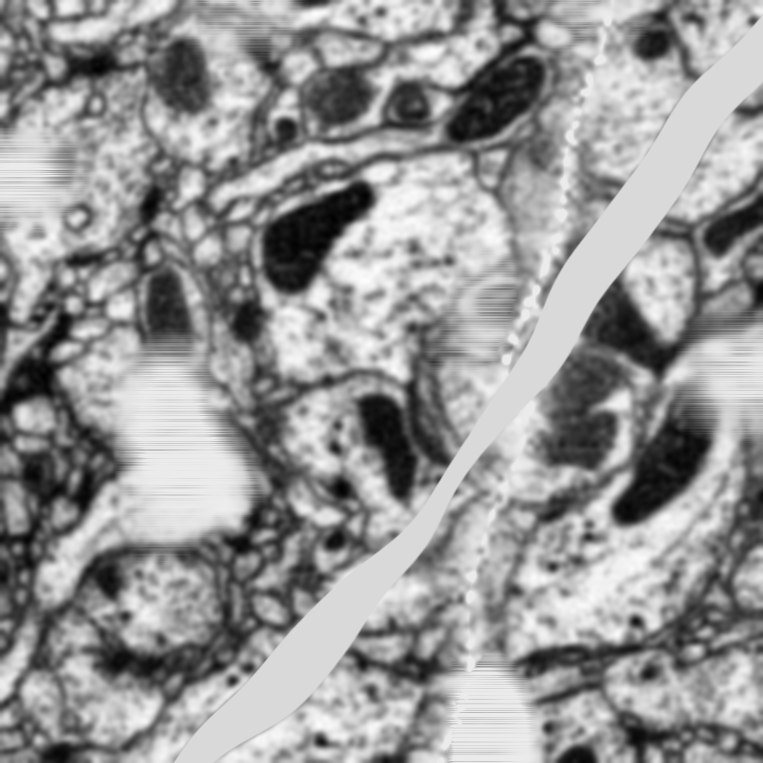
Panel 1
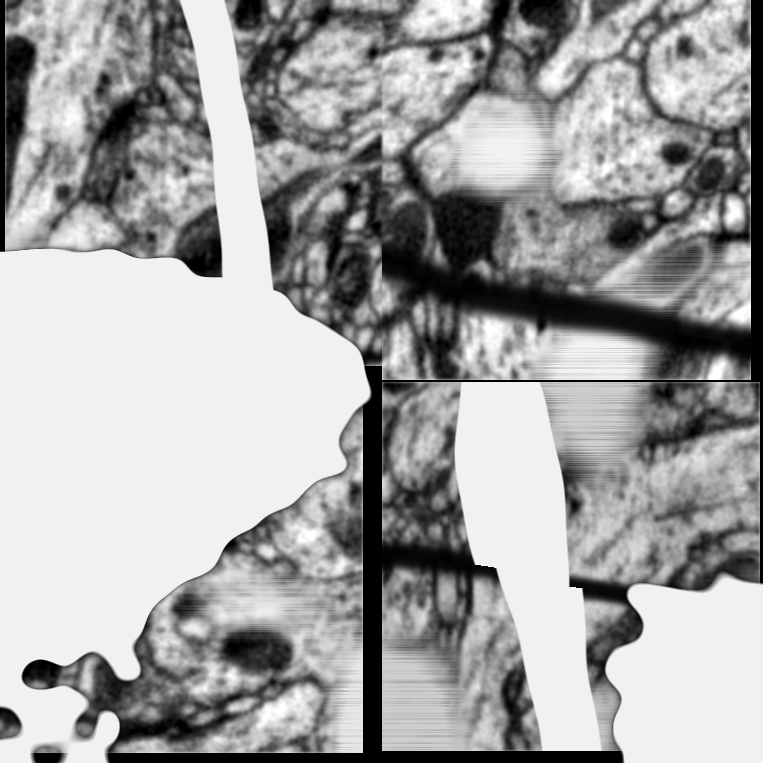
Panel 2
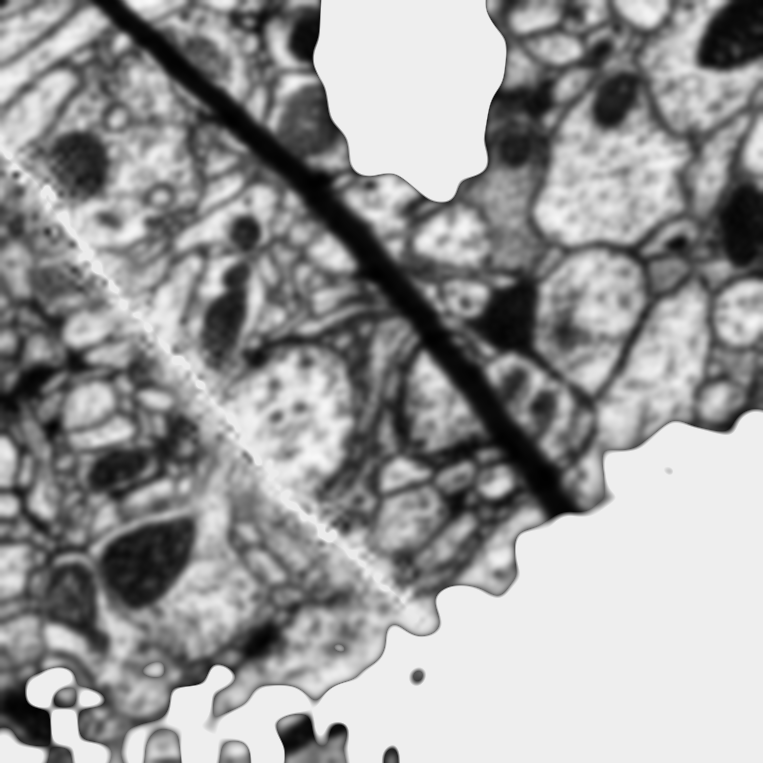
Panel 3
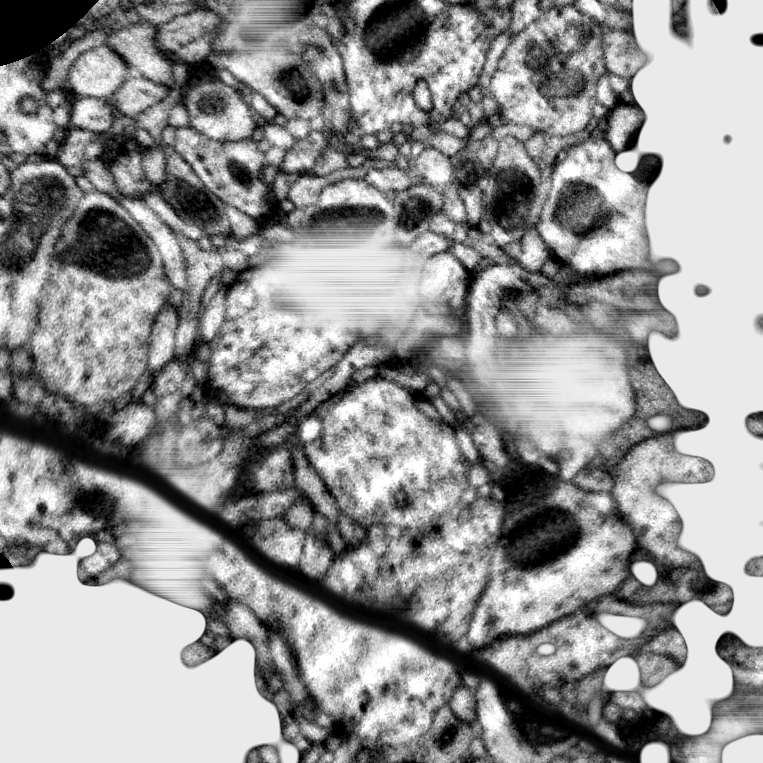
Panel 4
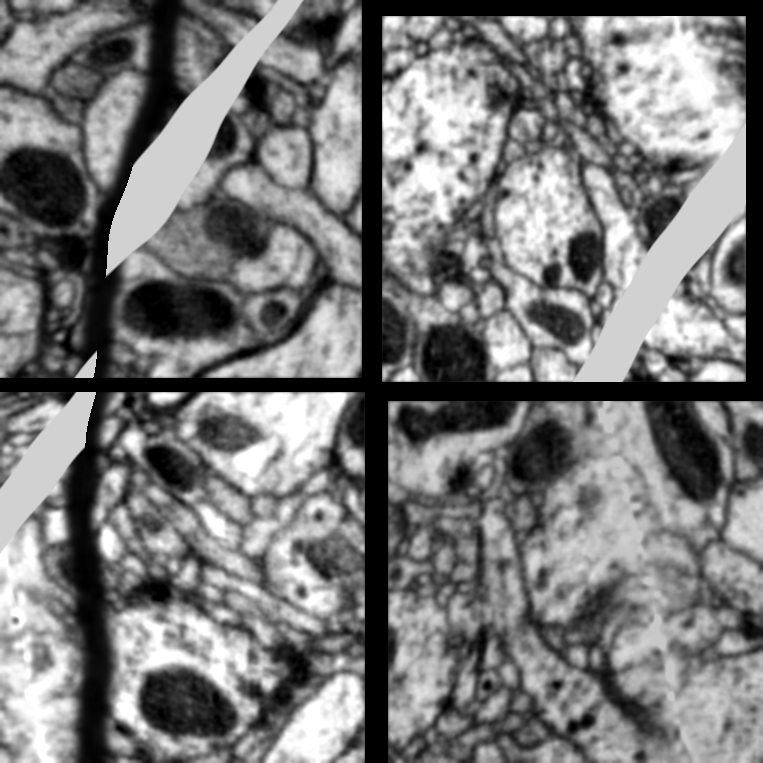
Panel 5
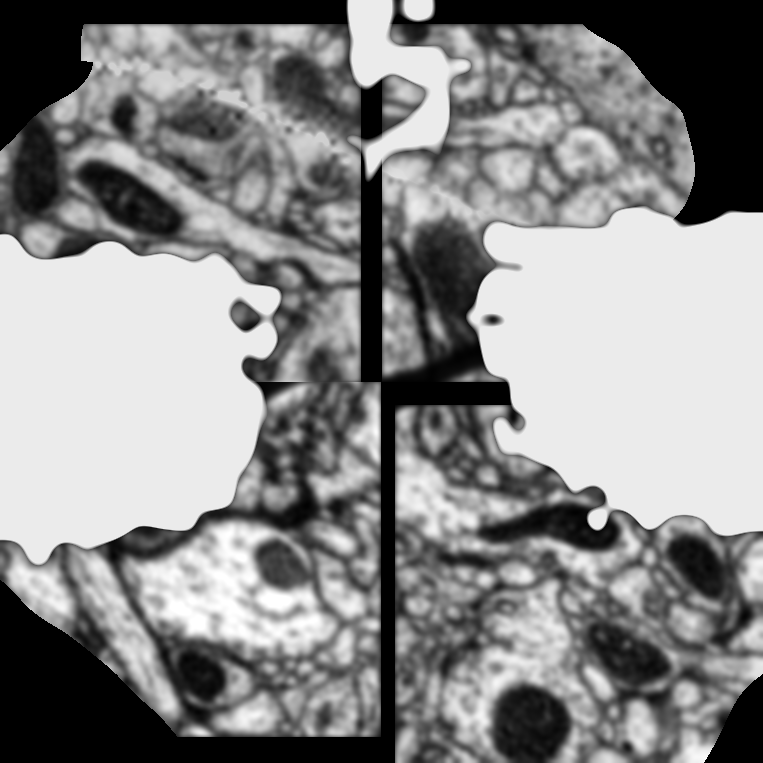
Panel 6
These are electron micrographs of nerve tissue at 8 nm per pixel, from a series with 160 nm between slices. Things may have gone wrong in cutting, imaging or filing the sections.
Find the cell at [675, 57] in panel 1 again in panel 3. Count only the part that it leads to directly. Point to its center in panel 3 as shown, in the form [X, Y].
[614, 179]

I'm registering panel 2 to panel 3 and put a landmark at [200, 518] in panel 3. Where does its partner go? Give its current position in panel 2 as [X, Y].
[294, 180]

